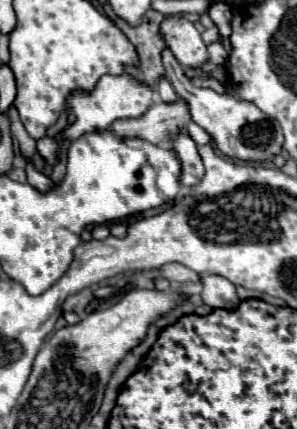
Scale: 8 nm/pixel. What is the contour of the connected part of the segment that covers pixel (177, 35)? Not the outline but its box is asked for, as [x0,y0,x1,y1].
[160,16,206,68]

